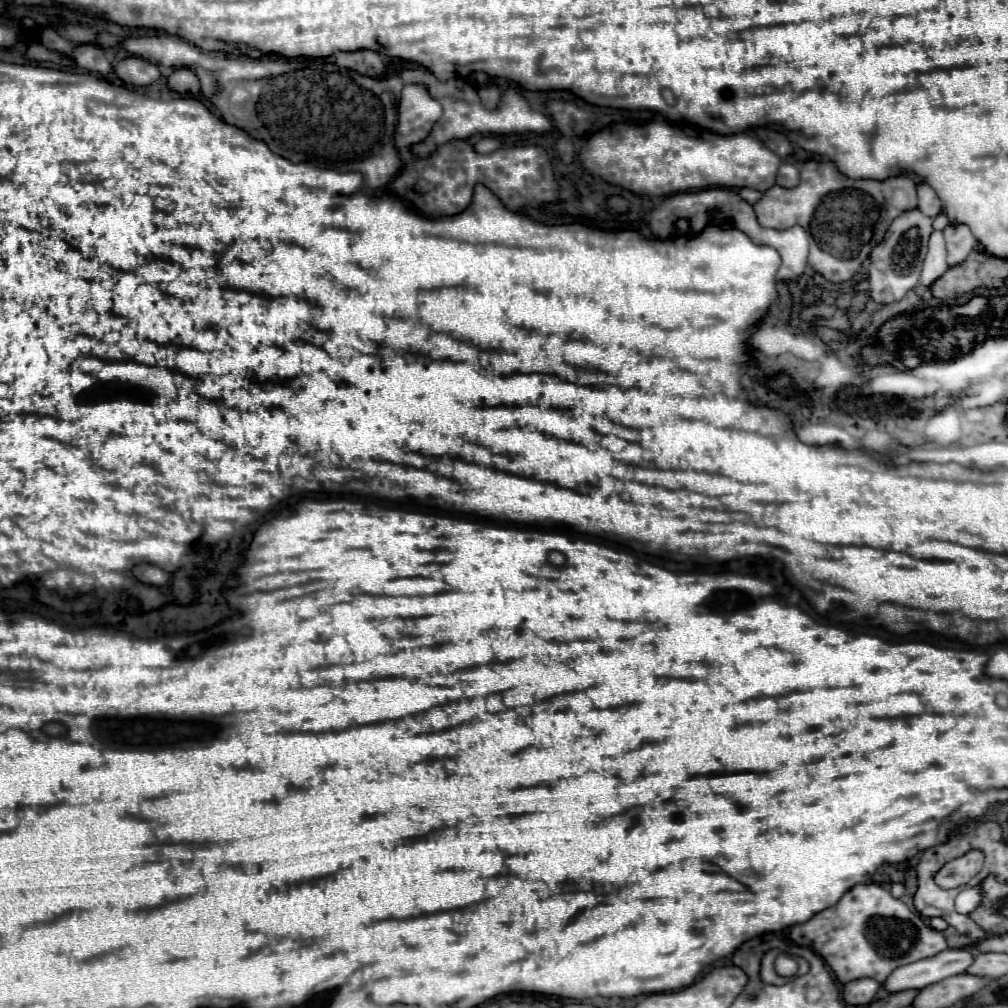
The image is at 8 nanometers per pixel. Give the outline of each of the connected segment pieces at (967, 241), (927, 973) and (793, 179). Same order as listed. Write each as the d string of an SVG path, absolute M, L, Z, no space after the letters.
M947 226L943 234L947 242L947 264L949 266L961 264L977 244L967 226Z
M965 948L957 950L943 950L933 958L917 960L909 966L899 966L893 970L883 988L887 992L901 992L901 990L921 990L929 984L941 982L949 976L963 974L967 966L973 962L973 954Z
M783 162L777 172L777 184L783 188L793 188L797 186L797 182L799 182L799 170L793 164Z

